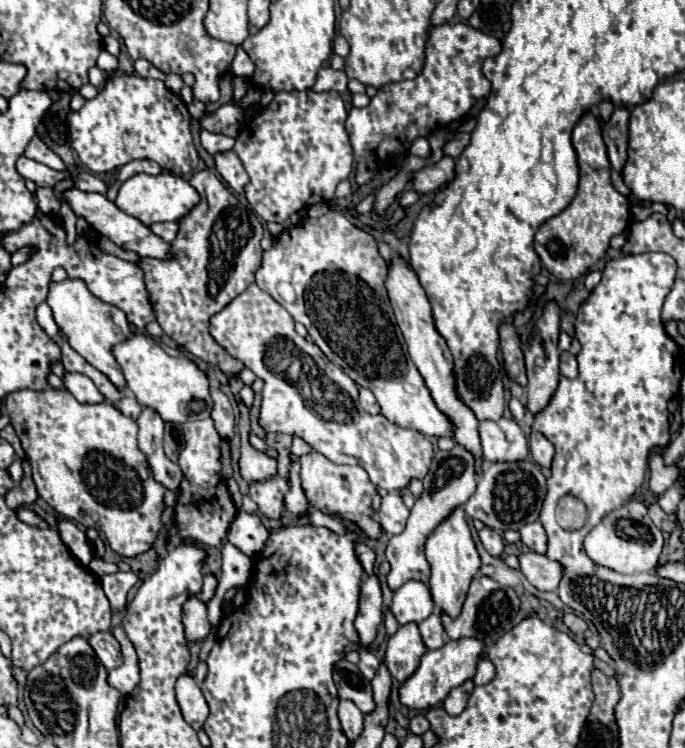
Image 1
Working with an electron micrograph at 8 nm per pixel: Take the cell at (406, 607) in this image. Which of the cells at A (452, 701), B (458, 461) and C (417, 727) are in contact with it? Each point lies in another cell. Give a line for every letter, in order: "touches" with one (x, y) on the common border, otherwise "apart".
A: apart
B: touches (410, 579)
C: apart

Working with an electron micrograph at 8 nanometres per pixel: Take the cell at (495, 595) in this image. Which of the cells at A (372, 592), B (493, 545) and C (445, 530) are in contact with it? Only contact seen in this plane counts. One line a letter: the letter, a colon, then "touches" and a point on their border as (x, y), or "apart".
A: apart
B: apart
C: touches (463, 602)

